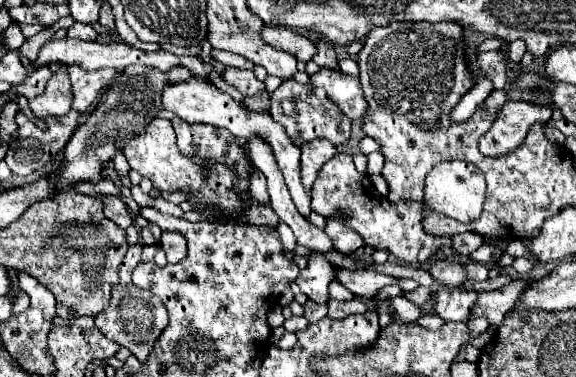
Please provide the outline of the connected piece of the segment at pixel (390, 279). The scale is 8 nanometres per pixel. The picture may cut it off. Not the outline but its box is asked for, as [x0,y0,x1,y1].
[336,270,400,302]

